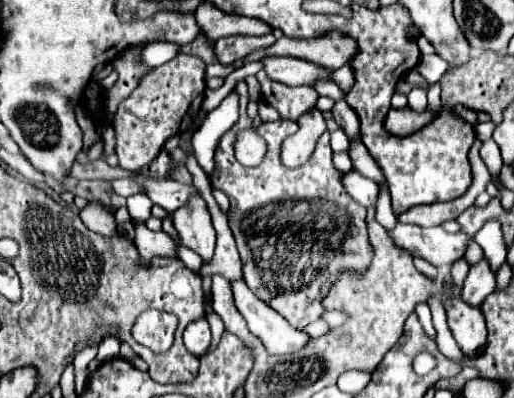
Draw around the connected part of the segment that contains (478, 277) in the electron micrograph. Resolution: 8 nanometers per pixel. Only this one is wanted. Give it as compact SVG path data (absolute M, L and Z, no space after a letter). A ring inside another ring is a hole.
M482 258L478 264L470 268L470 274L464 280L462 298L472 306L480 306L480 302L484 302L484 298L494 290L496 290L496 274L492 272L488 260Z

